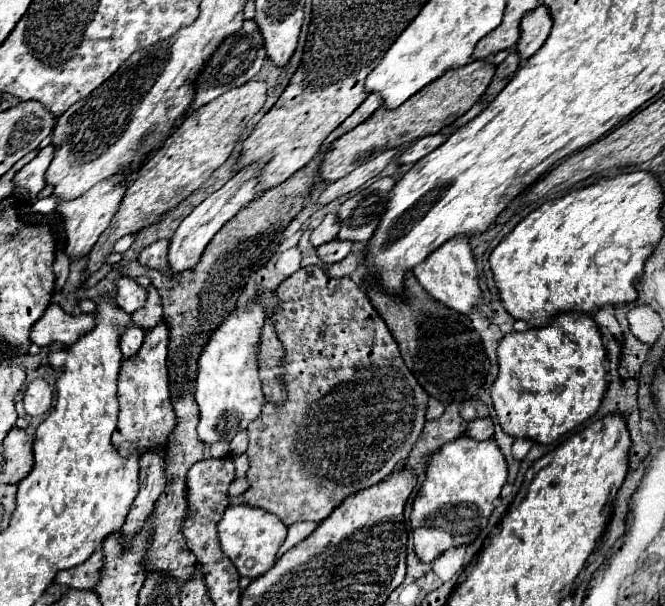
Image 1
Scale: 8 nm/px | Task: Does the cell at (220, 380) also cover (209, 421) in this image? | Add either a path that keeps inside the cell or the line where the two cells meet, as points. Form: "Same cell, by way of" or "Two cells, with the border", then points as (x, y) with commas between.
Same cell, by way of (220, 401)

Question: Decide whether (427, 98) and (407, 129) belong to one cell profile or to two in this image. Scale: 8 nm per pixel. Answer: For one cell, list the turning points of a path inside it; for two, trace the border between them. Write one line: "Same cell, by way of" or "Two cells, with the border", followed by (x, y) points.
Same cell, by way of (407, 124)

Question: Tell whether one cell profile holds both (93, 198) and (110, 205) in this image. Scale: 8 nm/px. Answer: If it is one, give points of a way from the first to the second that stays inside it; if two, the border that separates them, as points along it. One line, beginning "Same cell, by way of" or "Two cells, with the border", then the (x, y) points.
Same cell, by way of (101, 203)

